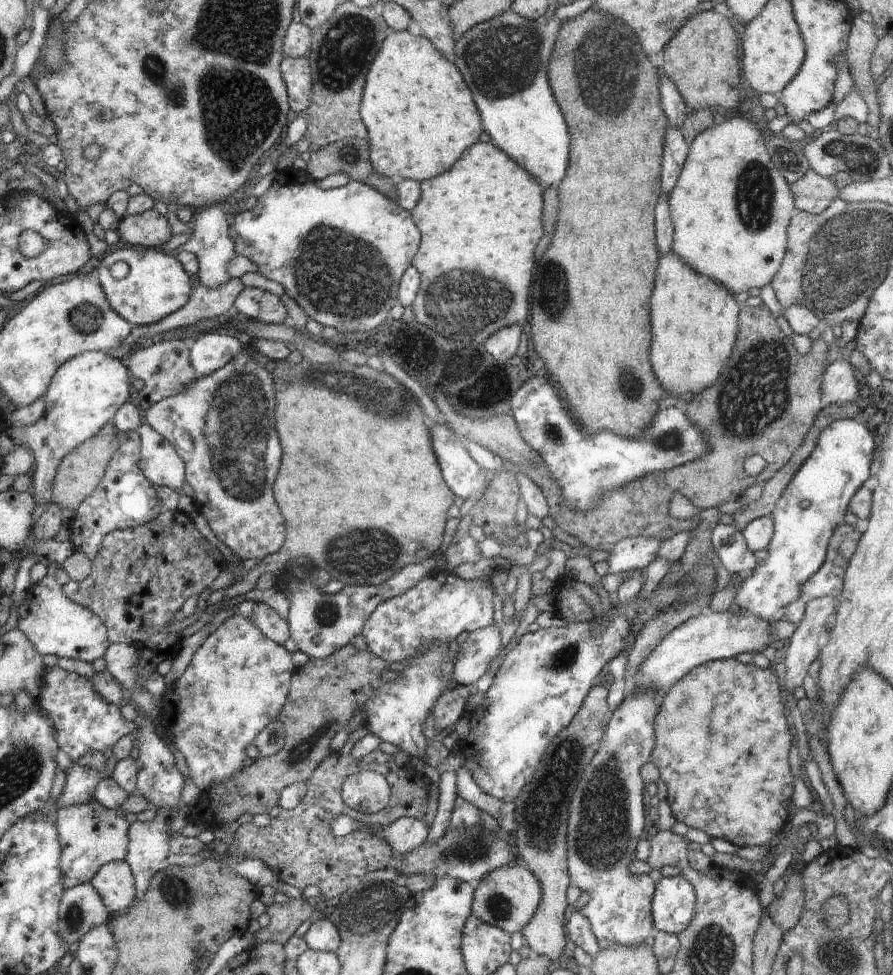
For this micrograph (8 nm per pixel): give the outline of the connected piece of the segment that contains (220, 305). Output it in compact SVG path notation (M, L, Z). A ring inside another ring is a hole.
M234 277L217 289L209 289L205 286L198 285L193 288L188 302L180 310L165 316L162 320L159 320L157 323L152 323L151 325L133 325L130 336L128 336L128 338L126 338L118 348L106 351L105 353L109 354L113 358L125 360L126 356L128 356L135 348L135 343L139 338L153 337L154 339L160 339L161 337L175 333L178 329L190 326L195 322L225 315L234 310L234 301L242 292L244 287L245 286L242 284L242 281Z

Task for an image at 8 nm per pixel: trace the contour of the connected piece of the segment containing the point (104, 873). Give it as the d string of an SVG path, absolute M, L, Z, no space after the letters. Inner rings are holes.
M125 860L103 864L91 883L112 915L126 910L136 894L135 878Z

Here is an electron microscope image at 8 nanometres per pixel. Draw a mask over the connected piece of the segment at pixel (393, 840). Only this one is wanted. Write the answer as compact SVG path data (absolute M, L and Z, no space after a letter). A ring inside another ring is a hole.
M402 817L382 828L379 837L390 845L394 855L403 855L425 842L429 828L423 820Z

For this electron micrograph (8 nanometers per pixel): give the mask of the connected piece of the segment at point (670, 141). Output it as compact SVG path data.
M667 124L661 164L660 192L662 195L668 195L669 198L669 192L677 183L688 153L689 144L685 141L680 127Z

